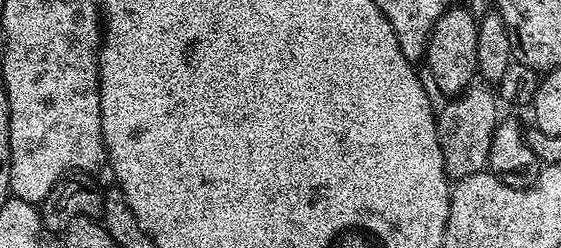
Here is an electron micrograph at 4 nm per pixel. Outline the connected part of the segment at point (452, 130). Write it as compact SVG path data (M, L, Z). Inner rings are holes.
M474 83L468 85L460 95L445 110L437 113L437 134L443 151L443 163L450 178L460 179L467 175L482 172L488 166L491 139L497 129L499 114L497 114L498 98L488 84Z

